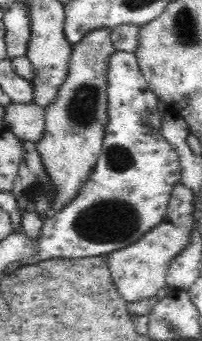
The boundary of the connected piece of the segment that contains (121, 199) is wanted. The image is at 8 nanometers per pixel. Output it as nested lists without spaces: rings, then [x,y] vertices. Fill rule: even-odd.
[[[111,52],[107,56],[107,122],[102,140],[102,153],[99,155],[93,172],[85,187],[63,209],[63,212],[49,217],[43,224],[41,250],[35,258],[19,262],[19,265],[36,264],[51,258],[81,259],[119,252],[139,242],[153,228],[157,228],[167,215],[171,193],[177,183],[181,183],[182,168],[178,152],[161,132],[162,111],[157,107],[156,94],[148,87],[140,71],[135,53]]]

